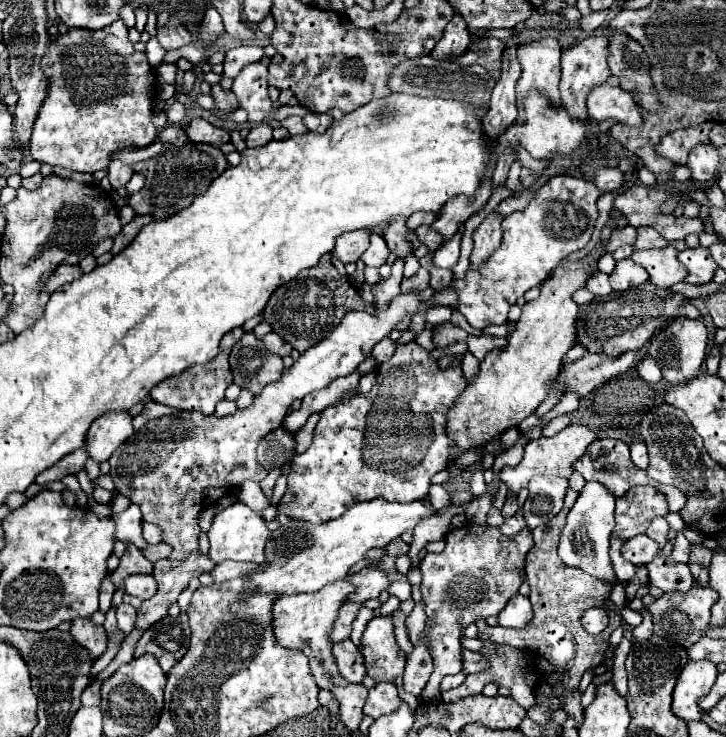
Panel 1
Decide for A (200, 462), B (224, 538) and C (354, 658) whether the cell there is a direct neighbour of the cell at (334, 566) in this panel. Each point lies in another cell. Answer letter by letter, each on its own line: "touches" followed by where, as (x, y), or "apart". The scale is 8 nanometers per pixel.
A: apart
B: touches (265, 547)
C: apart

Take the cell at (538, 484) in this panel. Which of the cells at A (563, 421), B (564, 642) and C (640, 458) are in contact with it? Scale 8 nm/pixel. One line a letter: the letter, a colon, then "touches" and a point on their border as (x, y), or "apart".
A: apart
B: touches (550, 519)
C: apart

